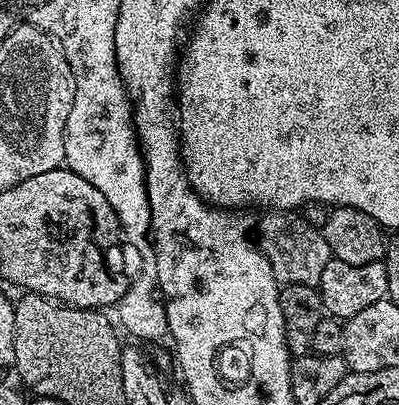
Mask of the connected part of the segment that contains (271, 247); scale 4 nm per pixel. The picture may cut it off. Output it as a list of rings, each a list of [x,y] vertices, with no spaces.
[[[293,211],[262,212],[261,222],[255,225],[255,240],[262,255],[271,263],[271,271],[281,285],[311,285],[317,287],[320,276],[327,266],[331,254],[327,239],[320,228]]]

